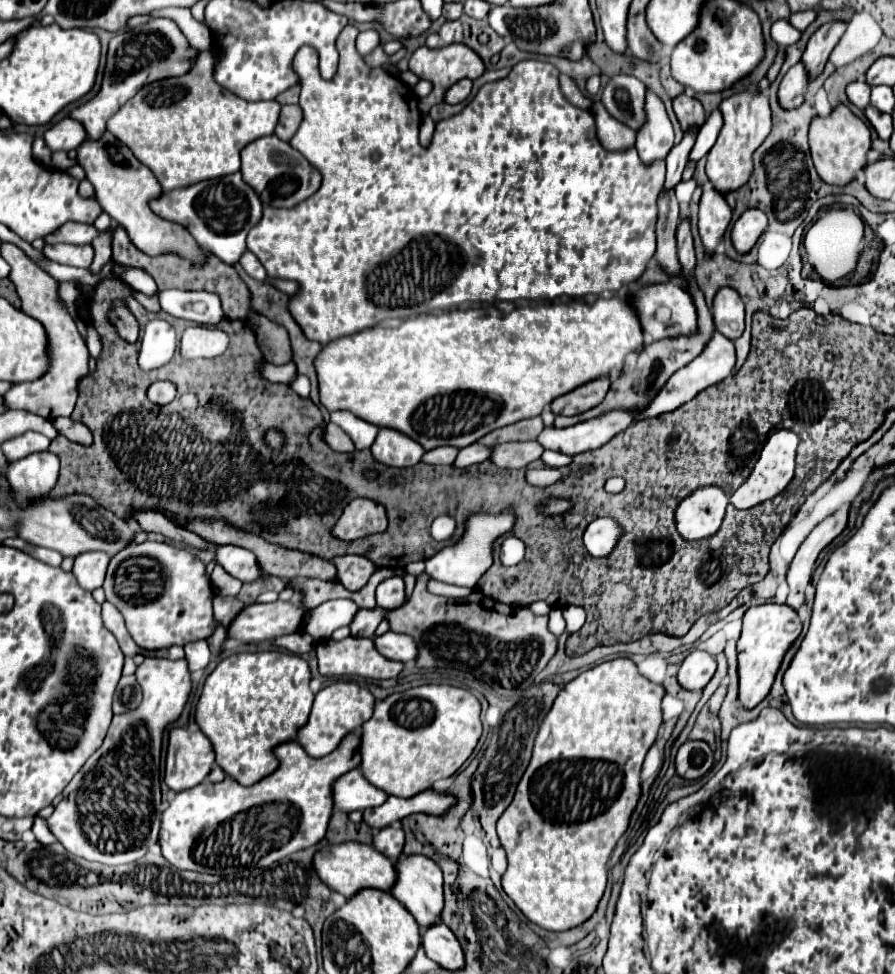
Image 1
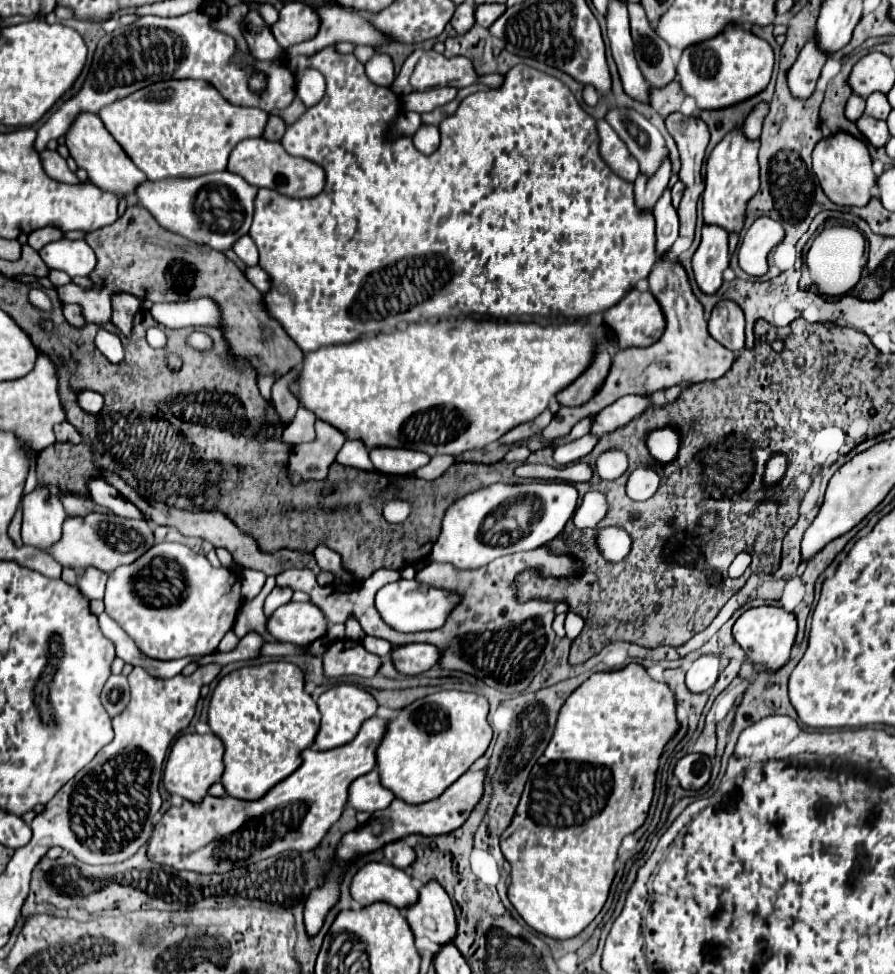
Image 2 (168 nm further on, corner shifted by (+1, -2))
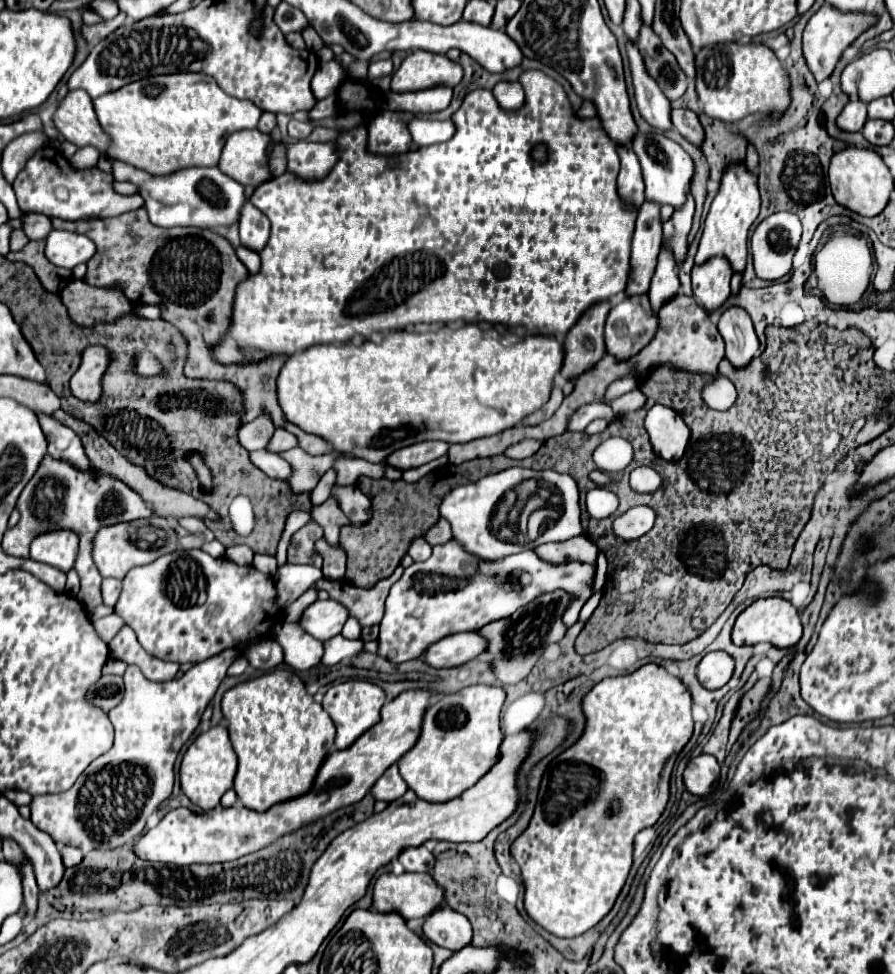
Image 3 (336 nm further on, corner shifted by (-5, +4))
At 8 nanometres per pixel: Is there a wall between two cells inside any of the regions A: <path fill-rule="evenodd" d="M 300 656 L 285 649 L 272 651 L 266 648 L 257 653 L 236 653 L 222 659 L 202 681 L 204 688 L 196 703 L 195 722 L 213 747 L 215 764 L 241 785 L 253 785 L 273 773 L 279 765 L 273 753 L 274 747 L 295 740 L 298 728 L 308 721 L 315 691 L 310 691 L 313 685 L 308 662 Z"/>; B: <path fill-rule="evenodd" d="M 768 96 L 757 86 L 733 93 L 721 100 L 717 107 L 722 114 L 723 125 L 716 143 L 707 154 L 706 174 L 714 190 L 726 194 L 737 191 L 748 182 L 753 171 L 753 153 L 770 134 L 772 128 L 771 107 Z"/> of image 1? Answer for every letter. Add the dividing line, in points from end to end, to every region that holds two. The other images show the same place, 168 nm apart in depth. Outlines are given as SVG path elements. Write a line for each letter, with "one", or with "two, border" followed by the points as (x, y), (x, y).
A: one
B: one

